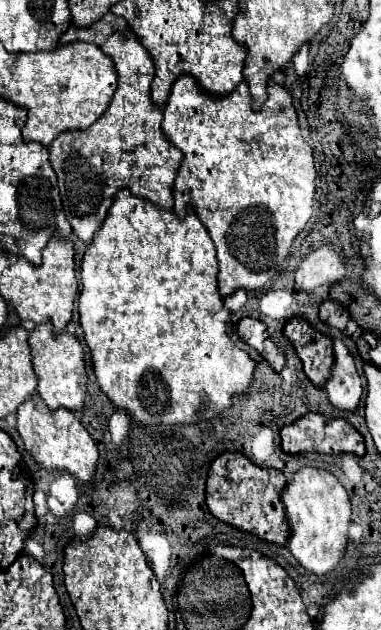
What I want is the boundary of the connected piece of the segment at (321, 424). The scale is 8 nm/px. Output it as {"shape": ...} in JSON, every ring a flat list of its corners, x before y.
{"shape":[[309,413,297,419,293,425,283,427,281,429,281,449,289,455,297,455,305,451,327,453,327,455,343,455,343,453,353,453,357,457,365,455,365,443,359,431,355,431,343,419,325,419,323,415,317,415,317,413]]}

